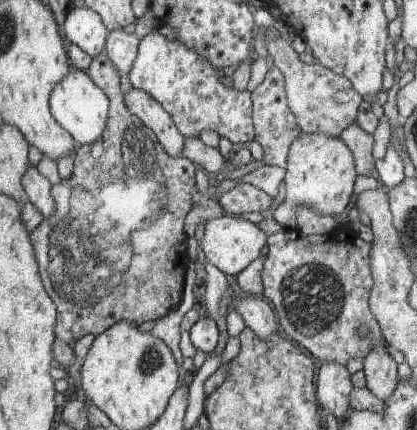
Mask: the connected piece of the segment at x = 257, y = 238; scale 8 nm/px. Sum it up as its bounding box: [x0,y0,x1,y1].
[202,215,267,279]

